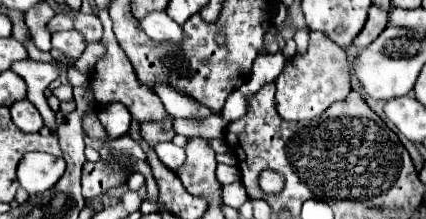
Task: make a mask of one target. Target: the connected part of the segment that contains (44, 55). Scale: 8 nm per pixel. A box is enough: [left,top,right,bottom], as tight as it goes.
[26,33,55,62]

